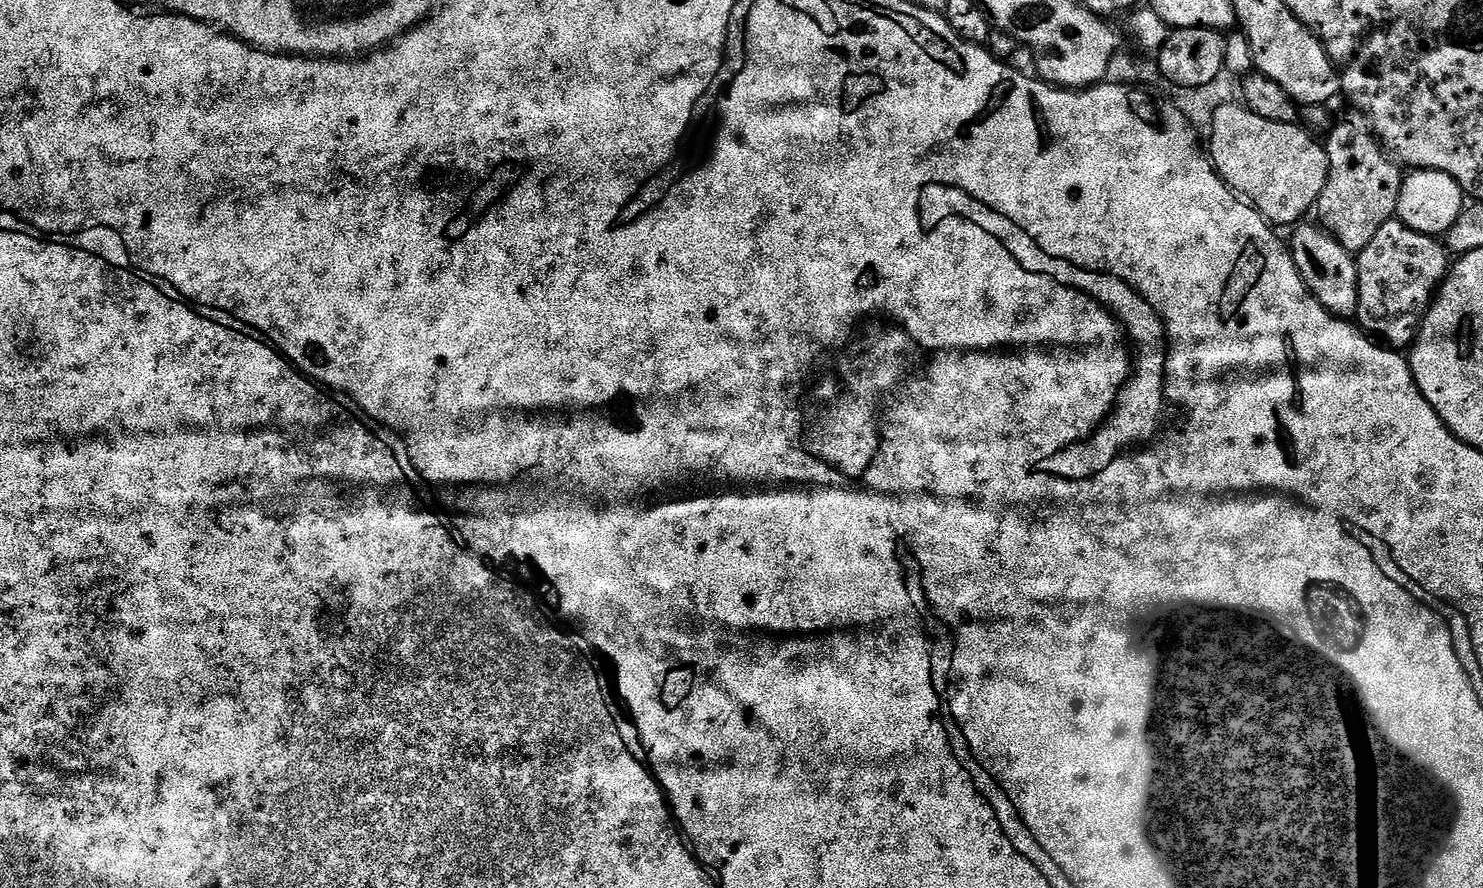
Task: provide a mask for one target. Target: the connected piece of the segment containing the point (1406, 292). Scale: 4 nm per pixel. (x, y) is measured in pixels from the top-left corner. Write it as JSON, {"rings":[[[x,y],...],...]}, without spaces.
{"rings":[[[1393,218],[1374,234],[1370,246],[1360,251],[1355,262],[1358,270],[1355,319],[1359,327],[1393,350],[1407,349],[1416,339],[1420,321],[1428,312],[1450,267],[1447,247],[1437,237],[1418,233]]]}

